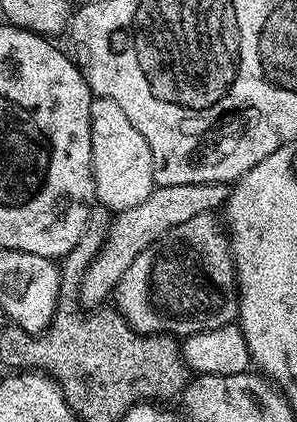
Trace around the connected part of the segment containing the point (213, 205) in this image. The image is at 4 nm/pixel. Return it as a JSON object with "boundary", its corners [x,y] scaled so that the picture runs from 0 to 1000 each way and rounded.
{"boundary":[[[609,434],[606,438],[542,438],[525,443],[488,472],[488,481],[461,481],[461,491],[404,495],[374,517],[374,536],[360,564],[333,588],[333,602],[306,616],[300,633],[279,645],[266,666],[263,713],[279,727],[333,727],[347,713],[387,692],[387,675],[434,642],[434,623],[502,585],[542,557],[556,557],[582,538],[650,519],[650,509],[724,505],[747,498],[764,481],[771,448],[761,436],[731,434]]]}

